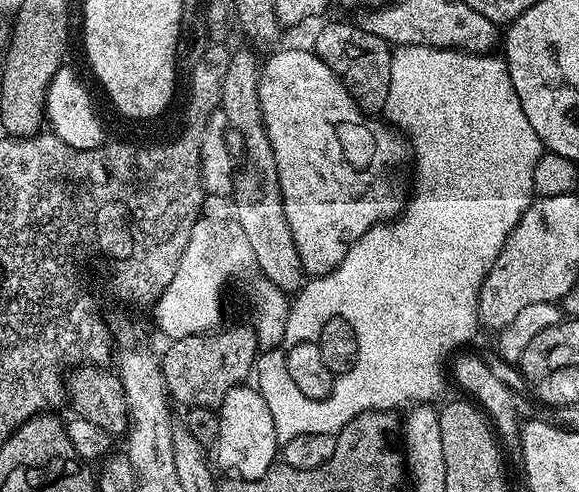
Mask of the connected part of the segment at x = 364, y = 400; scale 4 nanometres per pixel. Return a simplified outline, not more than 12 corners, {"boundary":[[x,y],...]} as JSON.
{"boundary":[[397,46],[412,199],[288,303],[356,362],[276,441],[443,399],[545,148],[492,54]]}

